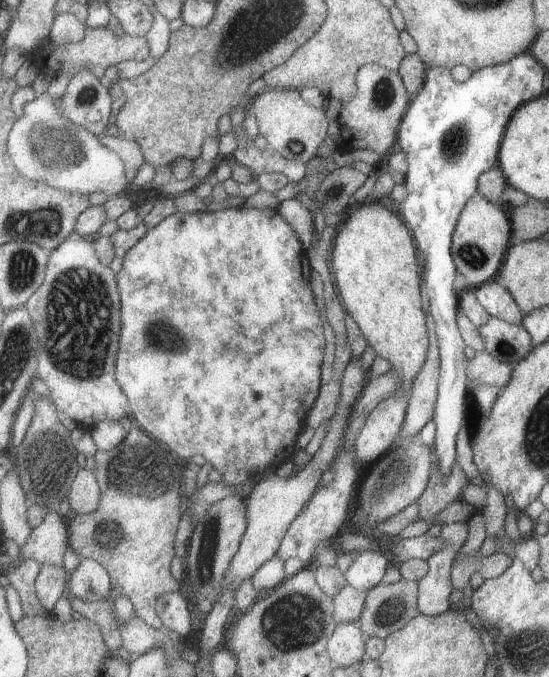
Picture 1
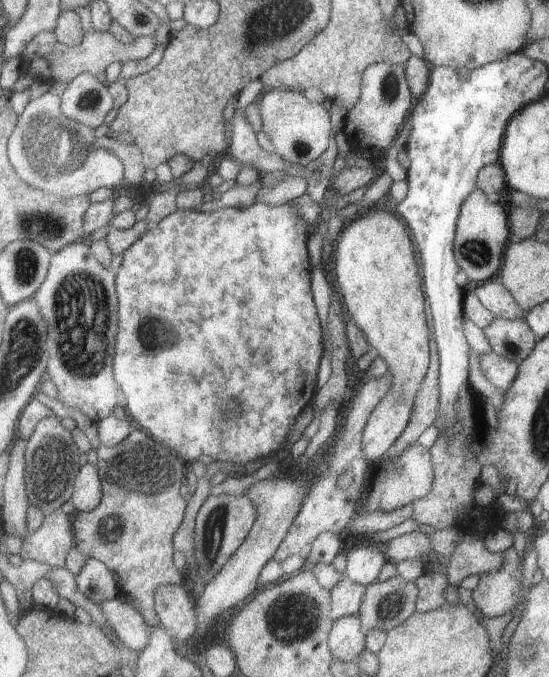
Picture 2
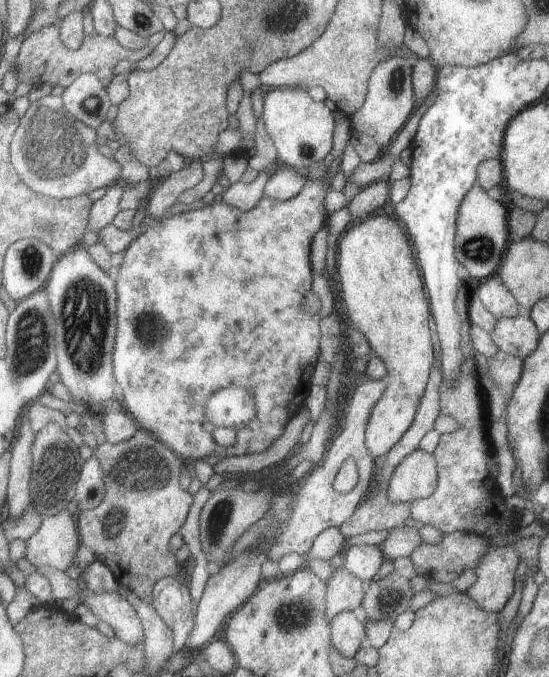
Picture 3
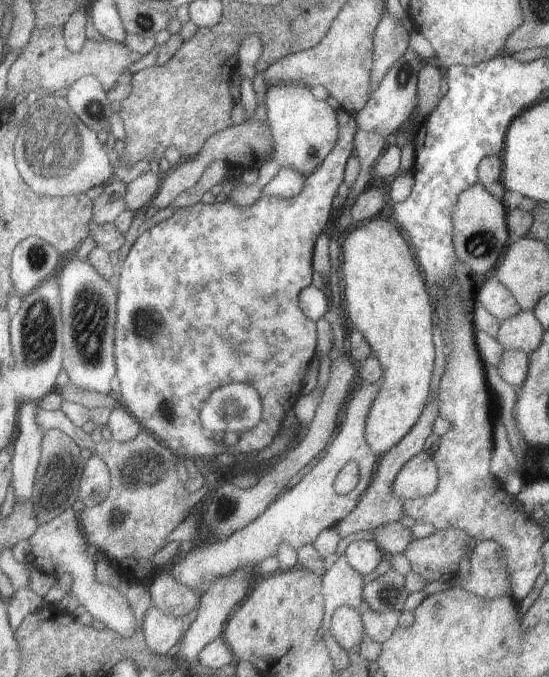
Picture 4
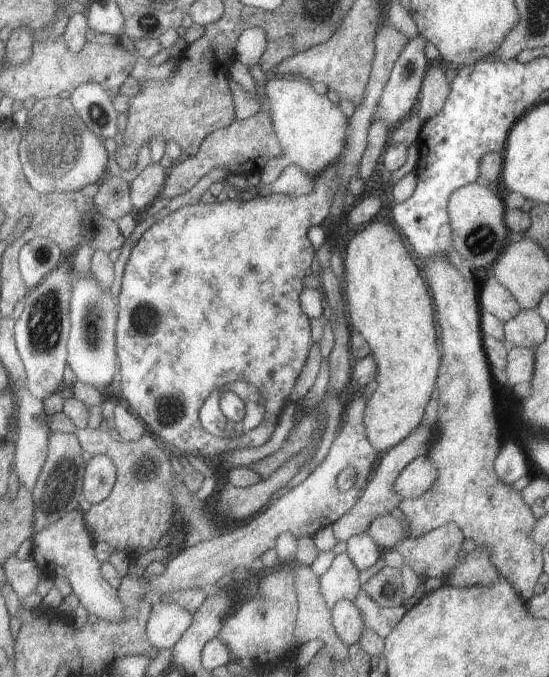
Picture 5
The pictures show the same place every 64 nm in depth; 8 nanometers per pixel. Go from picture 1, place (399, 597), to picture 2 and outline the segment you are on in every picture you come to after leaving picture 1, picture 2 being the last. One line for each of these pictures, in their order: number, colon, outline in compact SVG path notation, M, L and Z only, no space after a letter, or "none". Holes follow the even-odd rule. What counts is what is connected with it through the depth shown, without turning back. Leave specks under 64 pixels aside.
2: M399 574L385 582L371 582L365 586L365 596L359 610L359 622L363 630L379 628L391 630L407 620L415 612L417 586L403 580Z

